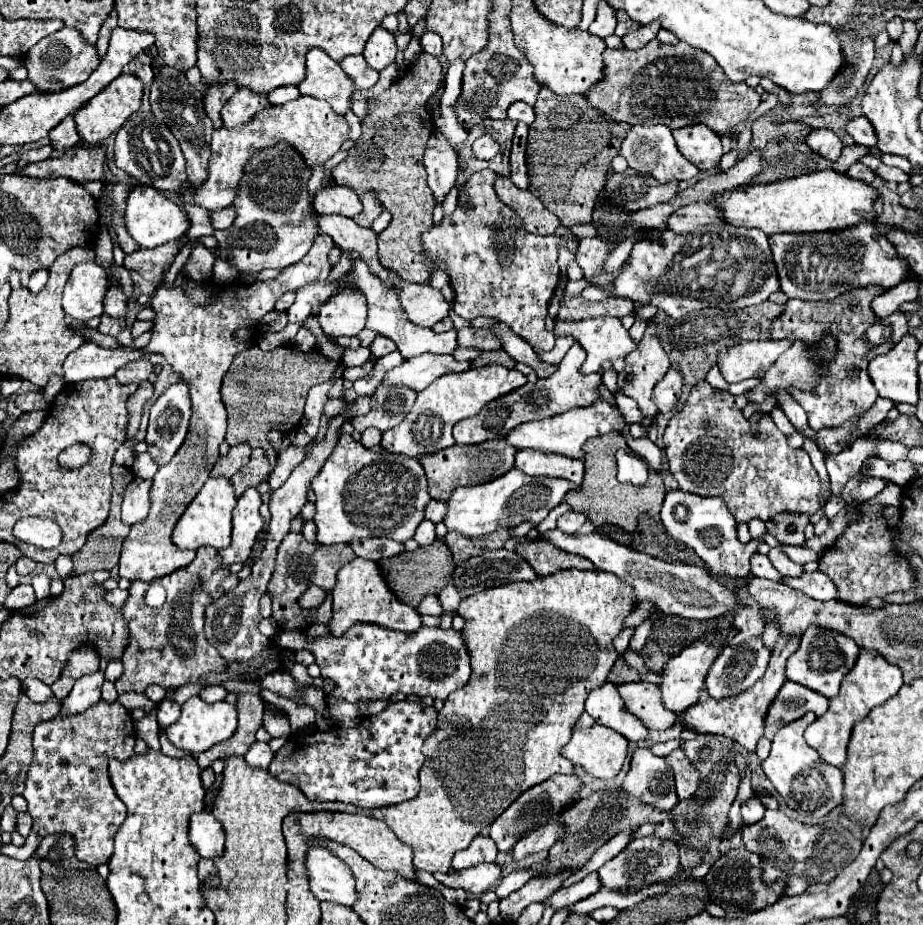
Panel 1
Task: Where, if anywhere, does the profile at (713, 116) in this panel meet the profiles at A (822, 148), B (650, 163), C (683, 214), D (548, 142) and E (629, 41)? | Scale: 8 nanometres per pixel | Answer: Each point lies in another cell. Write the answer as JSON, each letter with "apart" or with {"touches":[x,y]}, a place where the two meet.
{"A":"apart","B":{"touches":[654,123]},"C":"apart","D":{"touches":[613,119]},"E":{"touches":[639,47]}}

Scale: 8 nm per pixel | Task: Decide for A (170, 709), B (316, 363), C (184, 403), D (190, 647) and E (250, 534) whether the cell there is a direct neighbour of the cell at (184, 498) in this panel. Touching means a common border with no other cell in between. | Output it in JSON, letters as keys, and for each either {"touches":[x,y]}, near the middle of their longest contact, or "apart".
{"A":"apart","B":{"touches":[220,388]},"C":{"touches":[188,423]},"D":{"touches":[184,566]},"E":"apart"}

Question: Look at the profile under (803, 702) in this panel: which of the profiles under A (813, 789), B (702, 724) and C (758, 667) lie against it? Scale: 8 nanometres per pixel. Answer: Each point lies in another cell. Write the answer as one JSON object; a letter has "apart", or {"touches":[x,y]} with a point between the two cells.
{"A":{"touches":[803,715]},"B":{"touches":[776,694]},"C":"apart"}

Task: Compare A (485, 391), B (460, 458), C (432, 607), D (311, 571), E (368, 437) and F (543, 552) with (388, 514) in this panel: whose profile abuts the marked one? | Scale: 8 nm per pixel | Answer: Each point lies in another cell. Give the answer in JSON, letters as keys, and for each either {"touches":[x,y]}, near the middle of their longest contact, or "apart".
{"A":{"touches":[404,455]},"B":{"touches":[426,479]},"C":"apart","D":{"touches":[333,544]},"E":{"touches":[371,449]},"F":"apart"}

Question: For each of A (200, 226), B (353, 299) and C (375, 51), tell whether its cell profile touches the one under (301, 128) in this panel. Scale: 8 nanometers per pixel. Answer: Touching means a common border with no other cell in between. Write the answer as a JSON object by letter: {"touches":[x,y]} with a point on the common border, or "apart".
{"A":{"touches":[198,205]},"B":"apart","C":"apart"}

